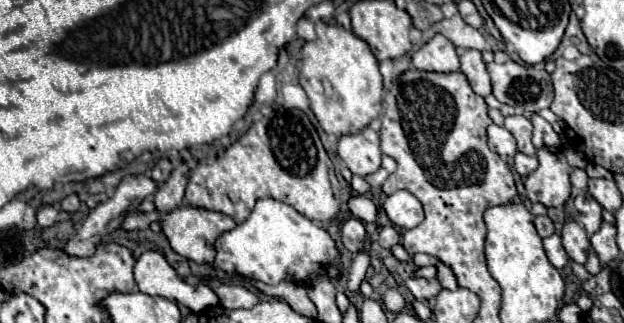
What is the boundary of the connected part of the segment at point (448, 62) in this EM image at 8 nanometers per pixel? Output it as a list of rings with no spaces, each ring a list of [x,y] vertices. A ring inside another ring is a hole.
[[[436,35],[412,55],[412,65],[418,71],[454,73],[460,69],[460,59],[456,47],[452,47],[452,43],[444,39],[444,35]]]

